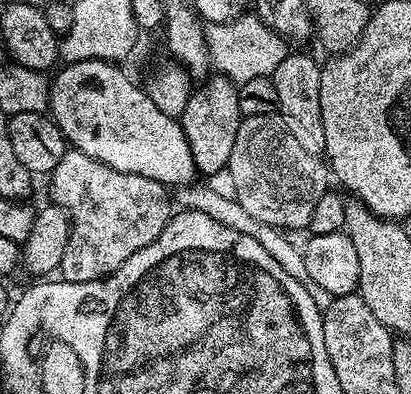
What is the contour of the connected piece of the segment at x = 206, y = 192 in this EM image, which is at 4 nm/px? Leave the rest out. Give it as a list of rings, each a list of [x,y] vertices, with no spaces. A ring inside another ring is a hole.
[[[190,183],[180,186],[175,193],[175,201],[181,209],[194,209],[195,211],[203,211],[203,215],[211,215],[211,219],[216,219],[218,223],[223,223],[227,227],[231,227],[235,231],[243,231],[243,235],[251,235],[261,246],[263,251],[267,251],[267,255],[271,255],[271,259],[275,259],[275,263],[279,263],[283,267],[283,271],[287,271],[287,275],[291,275],[299,283],[303,283],[307,287],[307,291],[311,295],[311,299],[315,299],[318,309],[324,311],[334,297],[327,291],[323,291],[319,287],[319,283],[315,283],[311,279],[311,275],[307,275],[307,263],[305,262],[302,250],[297,249],[288,241],[286,234],[280,229],[276,229],[274,225],[267,223],[259,223],[259,219],[255,219],[251,215],[247,215],[244,207],[238,203],[236,196],[230,195],[228,192],[220,193],[217,189],[212,189],[209,185],[197,185],[198,183]]]

